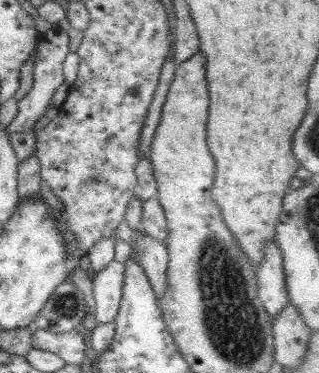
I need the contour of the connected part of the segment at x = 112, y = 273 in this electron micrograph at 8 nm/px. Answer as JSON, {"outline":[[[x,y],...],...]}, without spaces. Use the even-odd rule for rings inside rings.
{"outline":[[[113,259],[103,270],[96,272],[92,280],[95,299],[95,321],[98,324],[111,324],[119,314],[122,299],[126,266]]]}

